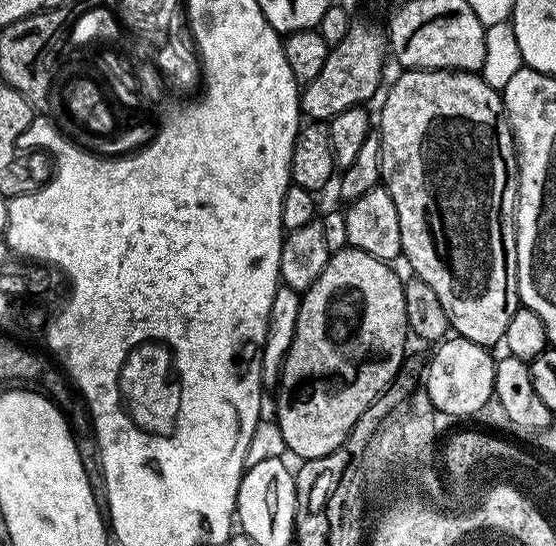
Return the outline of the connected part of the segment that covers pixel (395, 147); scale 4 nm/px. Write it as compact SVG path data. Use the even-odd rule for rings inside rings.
M403 70L400 78L386 87L382 95L383 107L377 114L377 133L381 144L381 164L379 176L382 185L386 186L389 196L393 196L393 204L397 204L397 220L401 220L402 257L412 266L414 277L425 280L433 292L437 292L437 300L441 300L441 308L451 321L451 330L460 338L468 338L488 348L498 347L502 343L505 332L509 328L509 320L513 320L513 312L521 308L519 285L517 284L517 240L515 239L515 203L519 197L519 159L515 138L511 134L511 125L507 122L507 111L503 108L502 93L489 84L478 73L466 70Z

